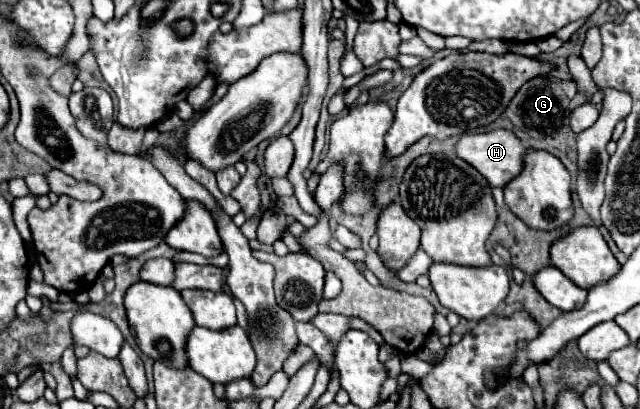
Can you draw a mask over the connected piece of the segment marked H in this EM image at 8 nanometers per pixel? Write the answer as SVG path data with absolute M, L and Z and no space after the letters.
M490 130L490 132L476 132L464 134L456 144L456 154L462 160L468 160L492 186L506 186L524 170L524 156L528 148L512 130Z

